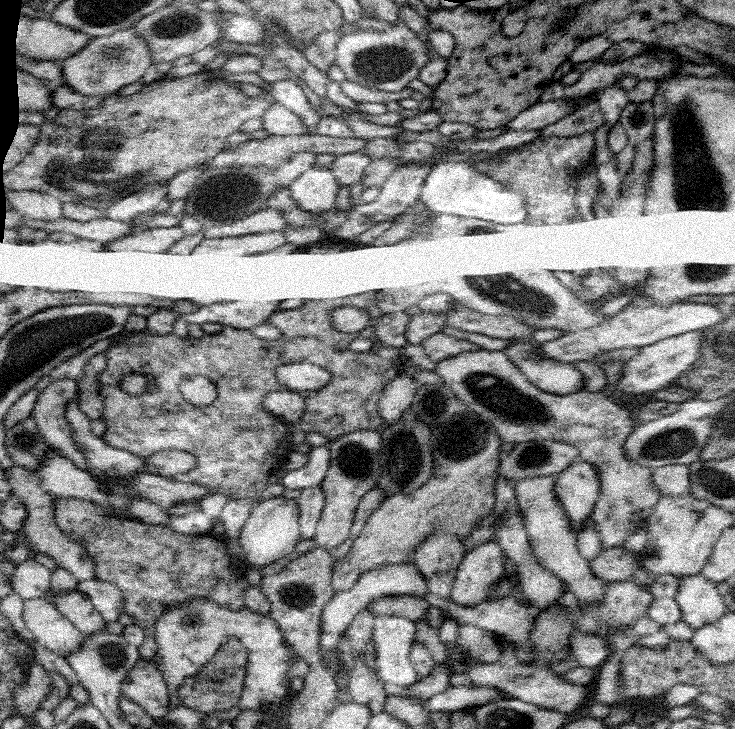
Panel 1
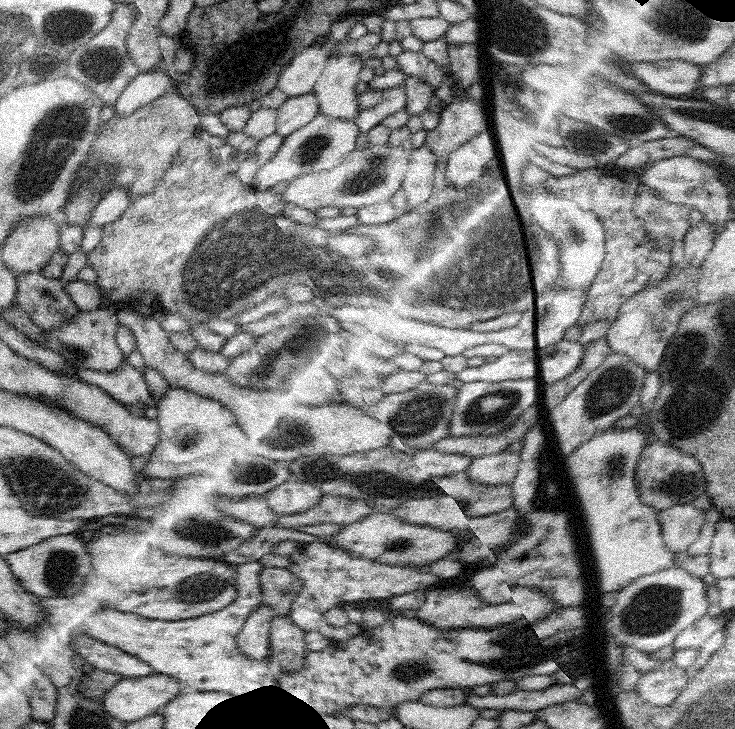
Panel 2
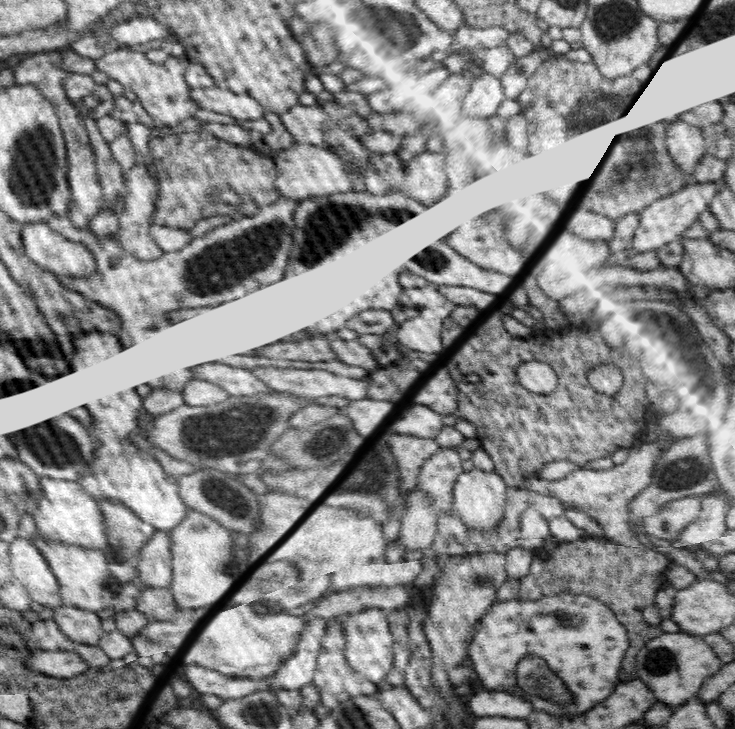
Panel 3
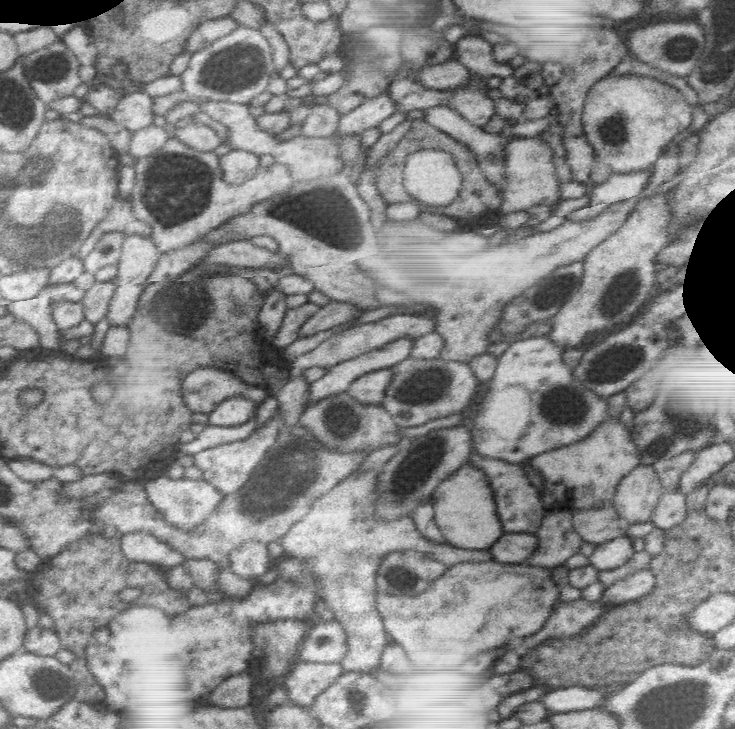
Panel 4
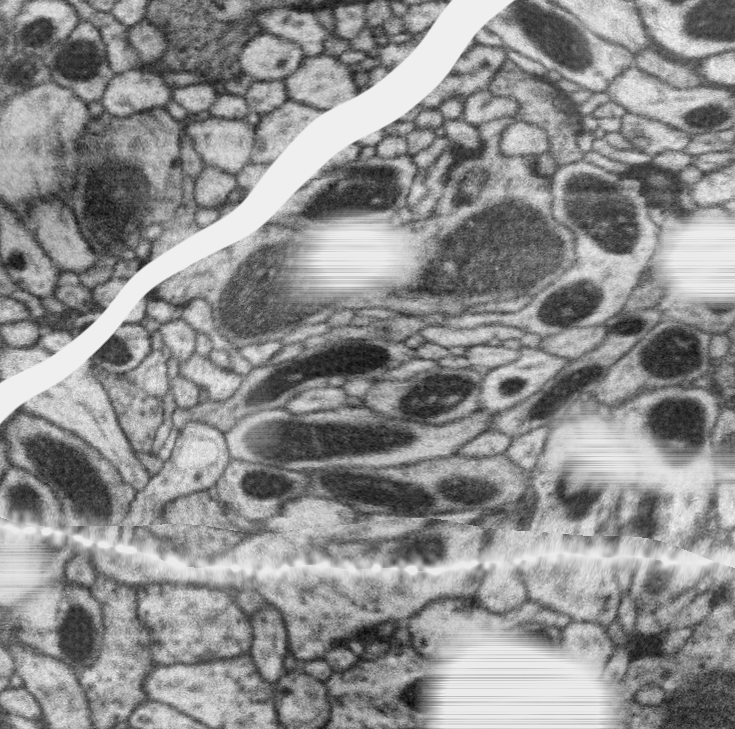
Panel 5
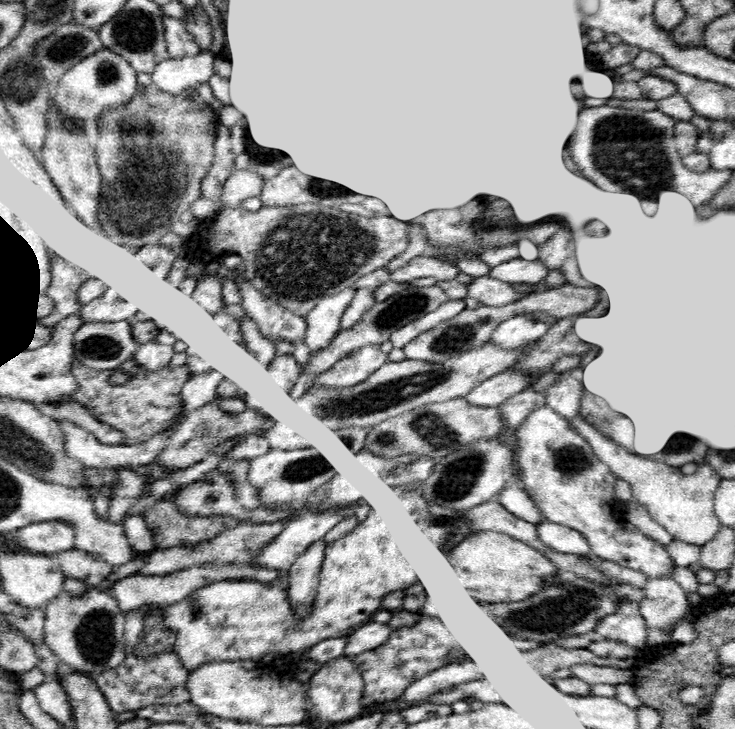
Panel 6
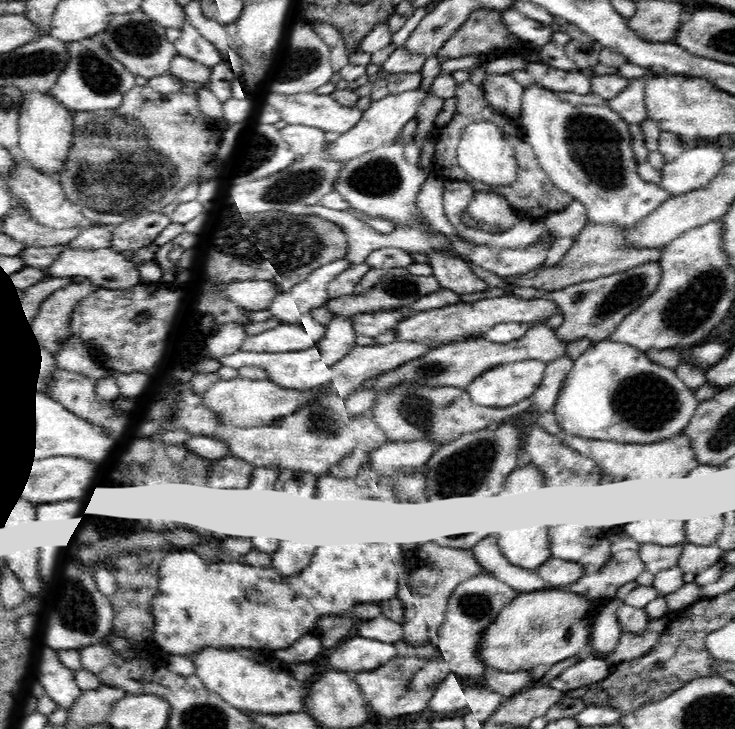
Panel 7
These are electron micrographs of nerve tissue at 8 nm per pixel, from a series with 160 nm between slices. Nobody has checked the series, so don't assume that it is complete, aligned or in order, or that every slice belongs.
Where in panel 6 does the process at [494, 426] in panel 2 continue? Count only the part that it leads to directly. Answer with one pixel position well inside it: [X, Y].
[514, 332]

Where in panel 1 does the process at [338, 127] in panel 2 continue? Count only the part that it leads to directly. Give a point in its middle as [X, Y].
[314, 190]

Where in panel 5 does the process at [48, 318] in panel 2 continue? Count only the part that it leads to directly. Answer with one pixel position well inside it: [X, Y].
[72, 294]

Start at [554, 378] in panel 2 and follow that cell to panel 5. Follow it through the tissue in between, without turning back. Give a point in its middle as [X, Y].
[573, 343]

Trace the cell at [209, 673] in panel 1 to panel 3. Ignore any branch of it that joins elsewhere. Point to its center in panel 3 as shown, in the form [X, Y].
[534, 676]

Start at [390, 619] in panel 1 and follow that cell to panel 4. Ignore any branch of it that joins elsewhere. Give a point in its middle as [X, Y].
[326, 644]

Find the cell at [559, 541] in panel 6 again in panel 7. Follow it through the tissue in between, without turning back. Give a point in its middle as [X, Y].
[557, 573]

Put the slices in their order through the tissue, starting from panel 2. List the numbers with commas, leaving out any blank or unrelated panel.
2, 5, 6, 7, 4, 3, 1

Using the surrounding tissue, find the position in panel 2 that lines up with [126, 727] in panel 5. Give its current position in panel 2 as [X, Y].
[90, 670]

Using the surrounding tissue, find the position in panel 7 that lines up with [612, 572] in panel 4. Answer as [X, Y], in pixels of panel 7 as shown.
[669, 587]

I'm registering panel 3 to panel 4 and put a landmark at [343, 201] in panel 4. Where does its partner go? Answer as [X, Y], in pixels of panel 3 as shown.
[307, 208]

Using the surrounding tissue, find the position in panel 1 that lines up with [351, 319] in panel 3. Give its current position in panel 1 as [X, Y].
[418, 302]

